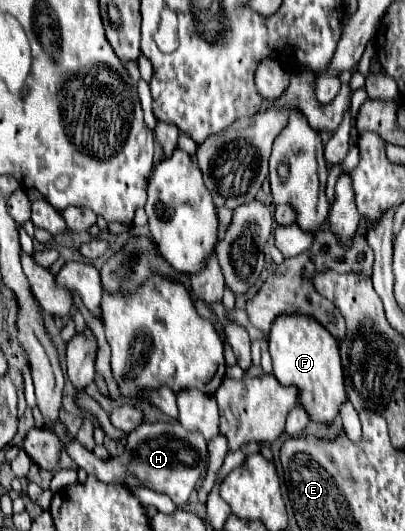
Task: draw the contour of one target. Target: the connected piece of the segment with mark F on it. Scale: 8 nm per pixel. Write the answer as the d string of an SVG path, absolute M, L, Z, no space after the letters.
M277 318L269 332L269 352L273 374L285 386L301 390L301 404L315 422L333 422L341 404L347 400L343 384L343 368L339 358L339 342L315 318Z

